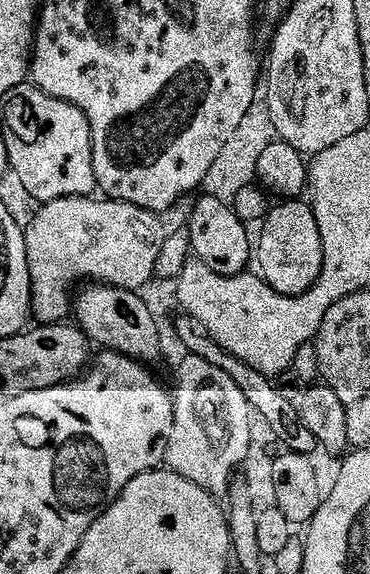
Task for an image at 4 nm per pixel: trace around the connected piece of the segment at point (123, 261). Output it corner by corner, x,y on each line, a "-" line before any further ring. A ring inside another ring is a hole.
69,196
48,200
39,208
42,209
35,214
34,221
30,225
27,223
24,228
26,257
30,267
30,307
33,319
39,325
63,323
71,315
72,297
83,282
109,284
111,288
138,292
149,280
155,279
156,262
168,235
168,228
158,221
161,219
155,213
140,206
126,204
123,200
94,196

